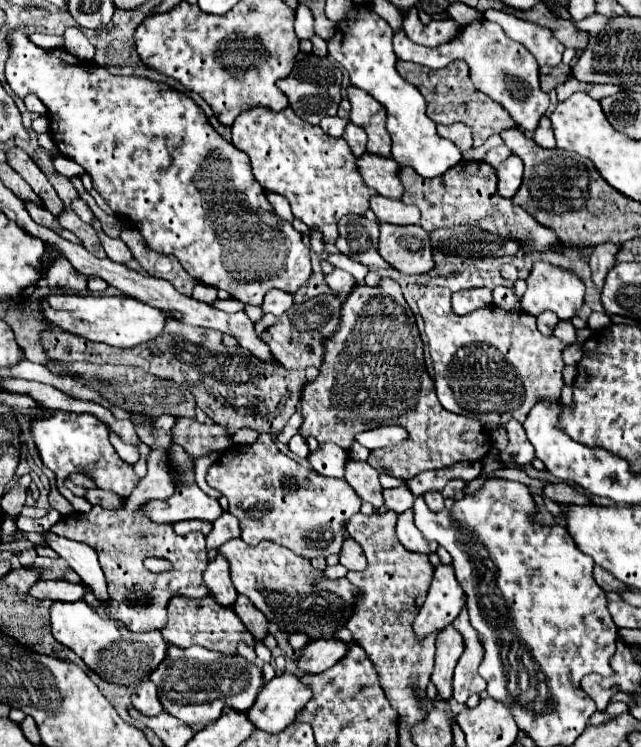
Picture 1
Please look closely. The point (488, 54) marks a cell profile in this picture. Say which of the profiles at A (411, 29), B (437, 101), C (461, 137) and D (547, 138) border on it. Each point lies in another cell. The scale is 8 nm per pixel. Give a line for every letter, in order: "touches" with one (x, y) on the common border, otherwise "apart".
A: touches (430, 46)
B: touches (470, 81)
C: apart
D: touches (537, 124)

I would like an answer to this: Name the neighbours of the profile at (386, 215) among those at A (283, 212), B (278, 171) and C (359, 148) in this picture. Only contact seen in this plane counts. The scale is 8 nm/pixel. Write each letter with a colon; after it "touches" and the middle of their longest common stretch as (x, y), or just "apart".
A: apart
B: touches (369, 200)
C: apart

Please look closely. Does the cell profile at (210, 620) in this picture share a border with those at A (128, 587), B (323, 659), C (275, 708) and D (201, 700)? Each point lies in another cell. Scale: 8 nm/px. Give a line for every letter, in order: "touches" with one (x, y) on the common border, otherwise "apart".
A: touches (176, 596)
B: apart
C: apart
D: touches (202, 646)

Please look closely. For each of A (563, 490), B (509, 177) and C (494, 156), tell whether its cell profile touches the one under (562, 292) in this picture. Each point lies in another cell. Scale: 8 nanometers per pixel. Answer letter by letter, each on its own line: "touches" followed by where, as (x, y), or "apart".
A: apart
B: apart
C: apart

